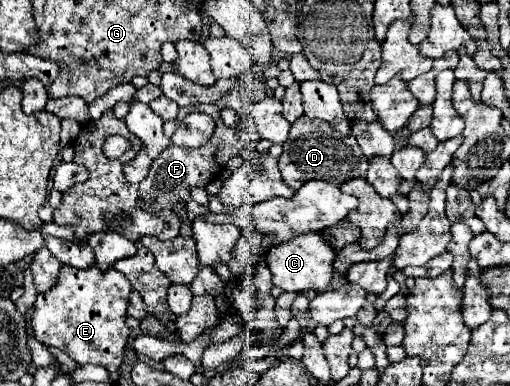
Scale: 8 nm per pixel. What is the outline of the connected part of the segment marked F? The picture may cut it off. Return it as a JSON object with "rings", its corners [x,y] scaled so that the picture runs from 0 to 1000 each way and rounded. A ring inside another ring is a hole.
{"rings":[[[471,207],[447,244],[435,249],[435,259],[427,269],[396,269],[396,275],[361,275],[349,290],[349,311],[357,311],[357,301],[365,301],[369,290],[404,290],[424,311],[424,337],[412,358],[412,368],[396,383],[353,383],[353,378],[333,378],[325,383],[298,425],[294,451],[275,472],[275,477],[251,477],[239,446],[239,430],[267,404],[278,383],[278,368],[267,358],[251,332],[247,316],[227,306],[220,285],[204,290],[196,311],[176,311],[169,321],[161,321],[161,337],[145,368],[145,394],[149,425],[161,425],[173,435],[176,461],[165,477],[145,477],[125,508],[122,508],[122,528],[118,539],[106,549],[106,575],[110,580],[141,580],[149,591],[149,611],[176,611],[184,601],[196,596],[220,596],[231,601],[247,617],[255,617],[261,627],[275,622],[282,606],[306,611],[314,622],[337,622],[349,611],[353,596],[353,570],[341,554],[341,528],[345,523],[369,523],[373,518],[373,487],[376,482],[404,482],[408,472],[416,472],[443,430],[443,420],[451,409],[459,409],[463,399],[471,399],[471,389],[498,378],[498,332],[490,321],[486,306],[486,285],[494,269],[502,269],[506,259],[514,259],[522,249],[522,228],[514,207]],[[435,280],[455,280],[471,316],[463,332],[447,332],[439,326],[435,306],[431,306],[431,285]],[[216,347],[235,347],[247,363],[255,363],[259,383],[251,394],[243,394],[235,409],[216,415],[204,404],[200,394],[200,373],[208,363],[208,352]],[[204,549],[243,549],[253,552],[255,565],[239,580],[231,580],[227,591],[204,591]]]}

